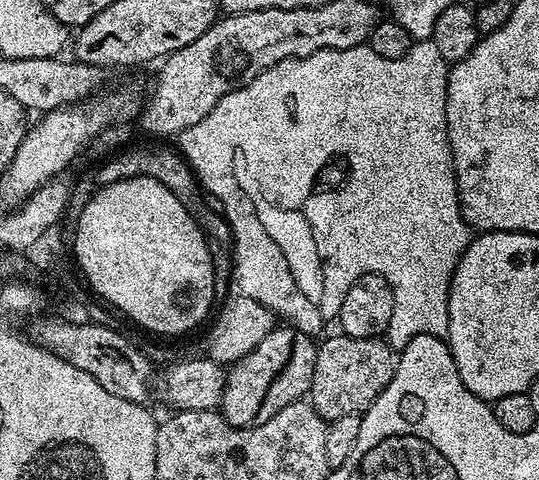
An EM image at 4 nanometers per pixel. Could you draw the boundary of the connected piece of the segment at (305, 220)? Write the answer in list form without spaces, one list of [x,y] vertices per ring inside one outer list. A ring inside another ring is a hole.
[[[417,40],[406,51],[406,55],[402,55],[398,59],[382,59],[382,55],[374,55],[374,51],[368,48],[367,44],[355,45],[349,49],[319,49],[317,53],[311,53],[305,57],[294,57],[286,61],[280,61],[278,64],[270,67],[266,71],[262,71],[252,81],[244,81],[239,87],[231,89],[215,107],[208,112],[198,123],[194,123],[192,127],[184,130],[179,134],[178,144],[179,152],[185,161],[192,167],[193,173],[196,175],[197,181],[209,194],[210,192],[216,196],[215,204],[222,210],[224,218],[228,220],[228,226],[232,228],[232,263],[234,266],[234,285],[242,295],[246,295],[250,299],[258,299],[258,303],[262,303],[268,309],[276,314],[277,318],[284,317],[289,326],[294,329],[300,329],[303,333],[316,335],[316,332],[323,327],[327,321],[335,322],[340,316],[340,308],[342,307],[342,299],[346,299],[346,291],[350,291],[350,287],[362,275],[367,273],[376,273],[382,279],[386,279],[386,283],[392,288],[392,315],[397,322],[404,321],[405,338],[413,337],[419,333],[435,333],[437,335],[447,334],[448,331],[448,287],[452,282],[452,275],[456,270],[458,259],[464,253],[464,248],[468,242],[472,240],[474,233],[467,221],[460,216],[460,196],[456,191],[456,169],[452,166],[452,148],[448,142],[448,71],[450,65],[445,61],[442,51],[438,51],[438,47],[434,47],[434,43],[429,40]]]

